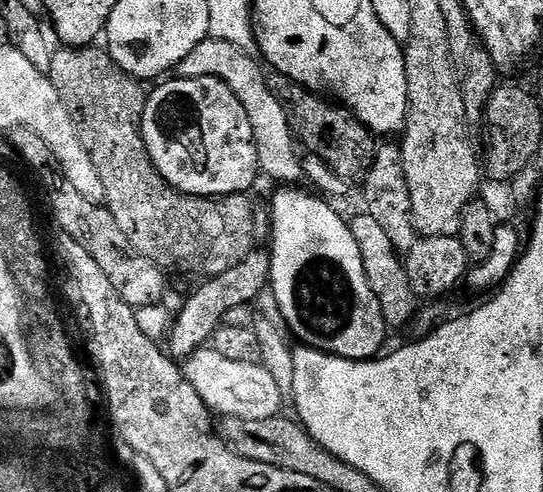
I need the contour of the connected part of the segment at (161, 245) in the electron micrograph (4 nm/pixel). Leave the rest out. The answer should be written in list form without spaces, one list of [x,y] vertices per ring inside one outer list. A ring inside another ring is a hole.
[[[85,46],[74,48],[61,47],[53,51],[50,70],[46,73],[54,90],[62,98],[74,126],[78,130],[78,138],[82,146],[90,154],[94,166],[98,166],[98,178],[102,178],[105,203],[114,222],[118,222],[122,234],[130,238],[130,246],[138,250],[150,262],[154,262],[162,270],[177,268],[180,272],[189,272],[199,278],[211,278],[218,274],[226,274],[230,266],[238,266],[246,258],[246,254],[254,248],[255,214],[254,204],[244,194],[235,196],[188,196],[177,188],[169,188],[168,183],[160,177],[160,171],[154,166],[150,154],[144,145],[140,133],[140,123],[144,113],[146,88],[133,76],[127,76],[103,47]]]

